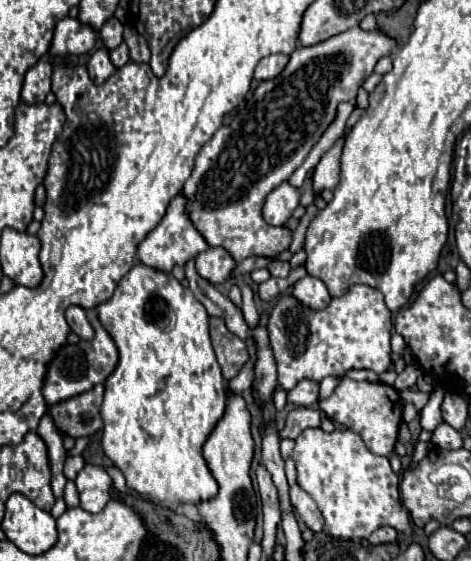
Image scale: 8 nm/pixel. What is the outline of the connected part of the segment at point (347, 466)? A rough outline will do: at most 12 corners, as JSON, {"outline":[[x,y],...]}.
{"outline":[[307,428],[291,458],[325,534],[413,532],[389,458]]}

